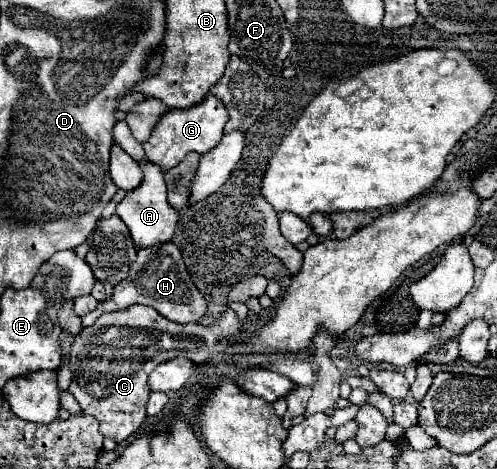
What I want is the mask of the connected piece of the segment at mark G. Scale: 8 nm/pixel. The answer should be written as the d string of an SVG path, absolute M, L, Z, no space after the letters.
M209 94L203 104L197 104L193 108L187 110L169 110L157 124L157 128L153 130L151 138L143 144L145 154L149 158L149 162L161 166L161 170L169 170L175 168L175 164L179 164L189 152L197 152L197 154L207 154L211 148L215 148L223 136L223 128L225 122L229 120L229 114L223 106L223 102L219 98L215 98L213 94Z

